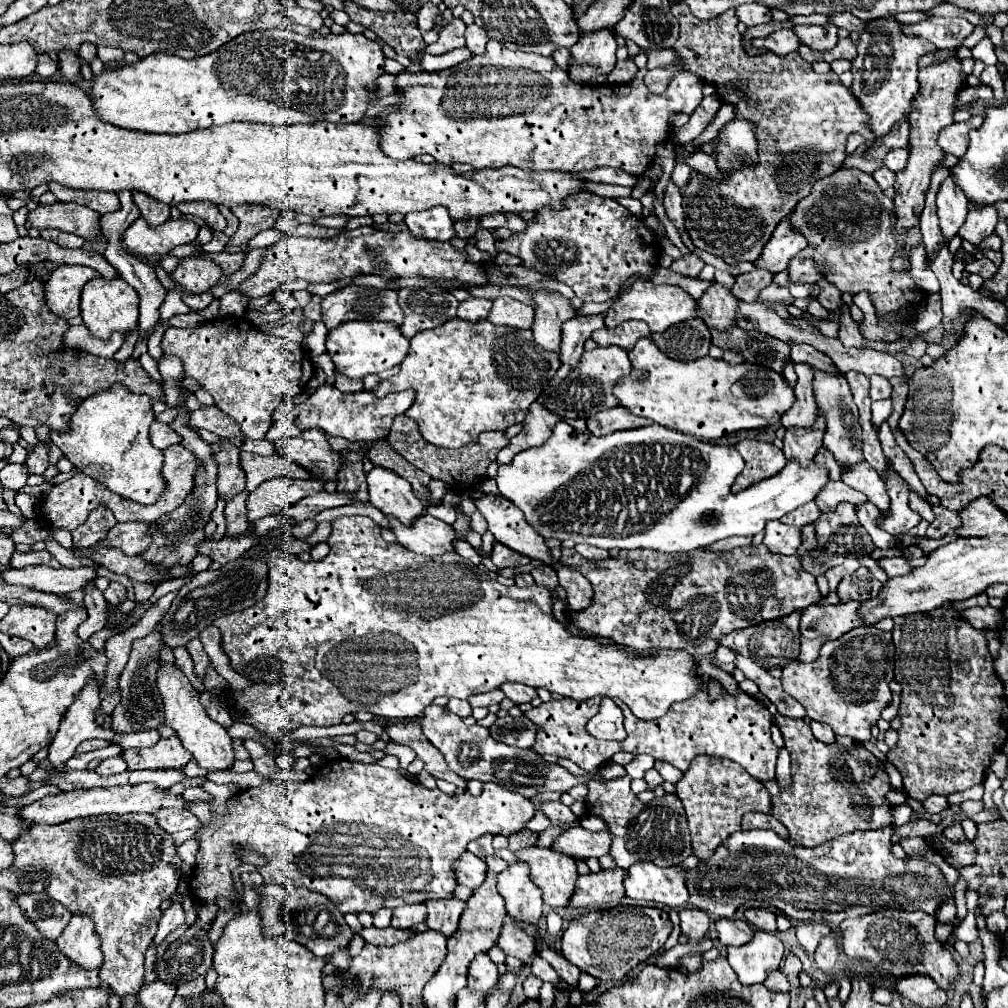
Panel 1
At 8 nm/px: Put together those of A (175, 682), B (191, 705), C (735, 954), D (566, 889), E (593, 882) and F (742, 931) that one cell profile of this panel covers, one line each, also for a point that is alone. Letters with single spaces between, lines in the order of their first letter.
A B
C
D
E
F

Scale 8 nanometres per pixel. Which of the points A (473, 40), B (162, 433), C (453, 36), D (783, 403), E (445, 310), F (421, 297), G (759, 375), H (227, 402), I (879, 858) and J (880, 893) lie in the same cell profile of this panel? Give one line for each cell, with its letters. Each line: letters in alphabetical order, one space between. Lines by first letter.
A
B
C
D G
E F
H
I J

